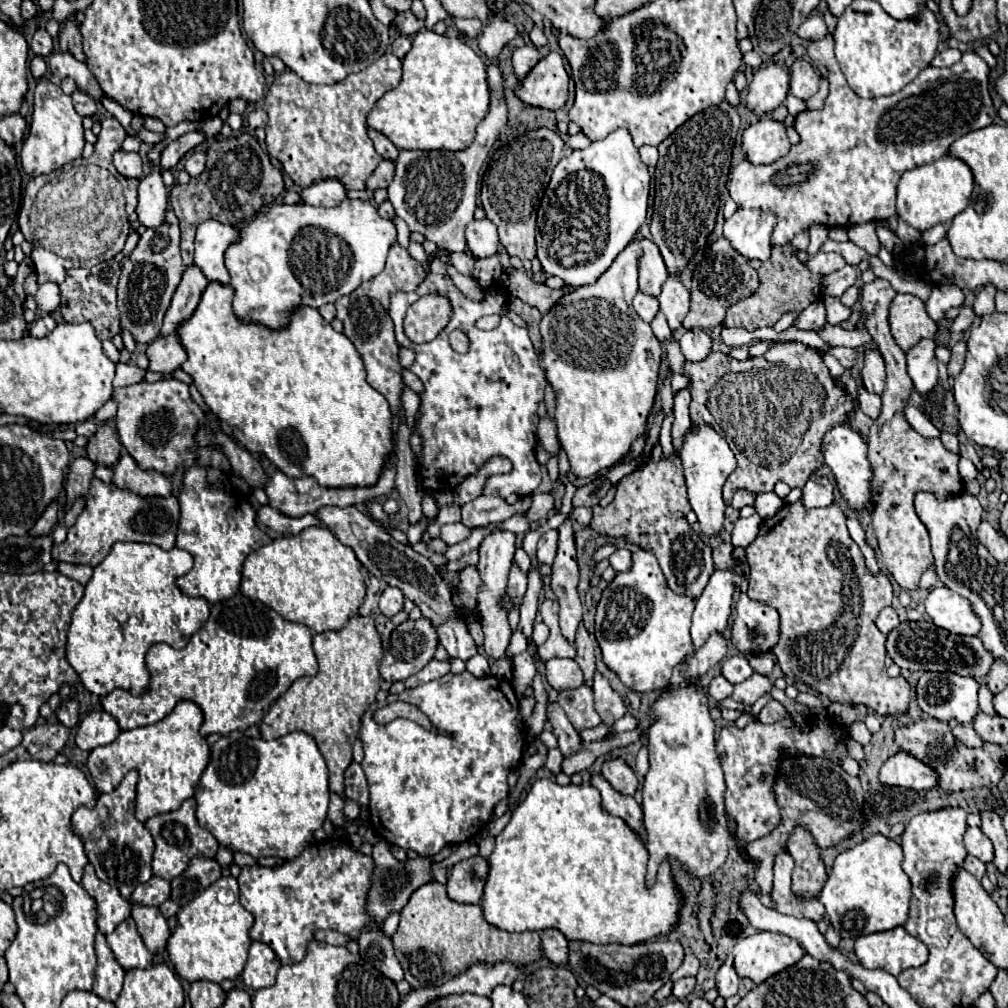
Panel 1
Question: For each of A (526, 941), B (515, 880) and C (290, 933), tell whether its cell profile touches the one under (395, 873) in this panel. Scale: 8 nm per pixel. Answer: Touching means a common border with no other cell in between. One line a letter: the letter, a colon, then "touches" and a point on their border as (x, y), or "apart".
A: touches (413, 892)
B: apart
C: touches (368, 892)

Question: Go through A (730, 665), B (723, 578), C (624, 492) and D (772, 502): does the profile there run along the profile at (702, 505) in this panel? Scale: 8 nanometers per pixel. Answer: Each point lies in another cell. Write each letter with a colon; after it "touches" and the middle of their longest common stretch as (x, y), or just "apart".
A: apart
B: apart
C: touches (684, 479)
D: apart

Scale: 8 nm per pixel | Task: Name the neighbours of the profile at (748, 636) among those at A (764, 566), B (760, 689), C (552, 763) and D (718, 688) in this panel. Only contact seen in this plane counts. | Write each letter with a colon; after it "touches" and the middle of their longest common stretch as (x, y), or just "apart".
A: touches (776, 611)
B: apart
C: apart
D: apart

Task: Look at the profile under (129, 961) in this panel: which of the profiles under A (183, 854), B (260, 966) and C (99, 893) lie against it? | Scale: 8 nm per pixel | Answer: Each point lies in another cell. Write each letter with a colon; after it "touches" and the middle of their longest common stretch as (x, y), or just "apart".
A: apart
B: apart
C: touches (117, 925)

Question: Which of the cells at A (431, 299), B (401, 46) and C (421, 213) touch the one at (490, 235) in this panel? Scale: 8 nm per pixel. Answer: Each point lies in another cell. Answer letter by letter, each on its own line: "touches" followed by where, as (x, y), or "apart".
A: apart
B: apart
C: touches (464, 232)

